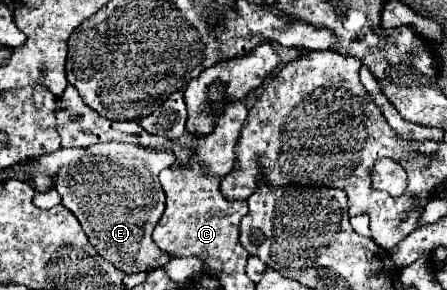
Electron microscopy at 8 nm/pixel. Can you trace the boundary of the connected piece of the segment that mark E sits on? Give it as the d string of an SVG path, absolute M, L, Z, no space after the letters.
M106 142L90 146L80 162L62 166L54 176L62 206L78 218L98 254L124 274L150 272L170 262L170 256L154 244L152 230L164 210L164 190L158 182L158 174L162 168L172 166L172 162L174 156L164 150L156 152Z

